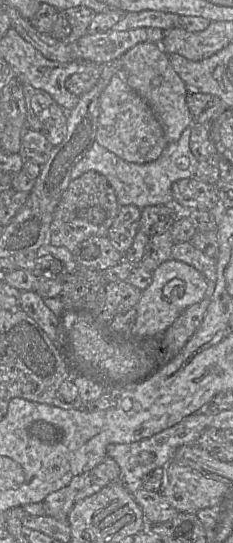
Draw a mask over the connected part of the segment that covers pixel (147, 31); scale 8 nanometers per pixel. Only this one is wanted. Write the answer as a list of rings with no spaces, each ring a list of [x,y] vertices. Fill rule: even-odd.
[[[141,27],[126,31],[108,30],[86,34],[73,43],[66,43],[76,53],[80,61],[107,63],[122,57],[135,45],[143,42],[161,44],[165,31],[154,27]]]

